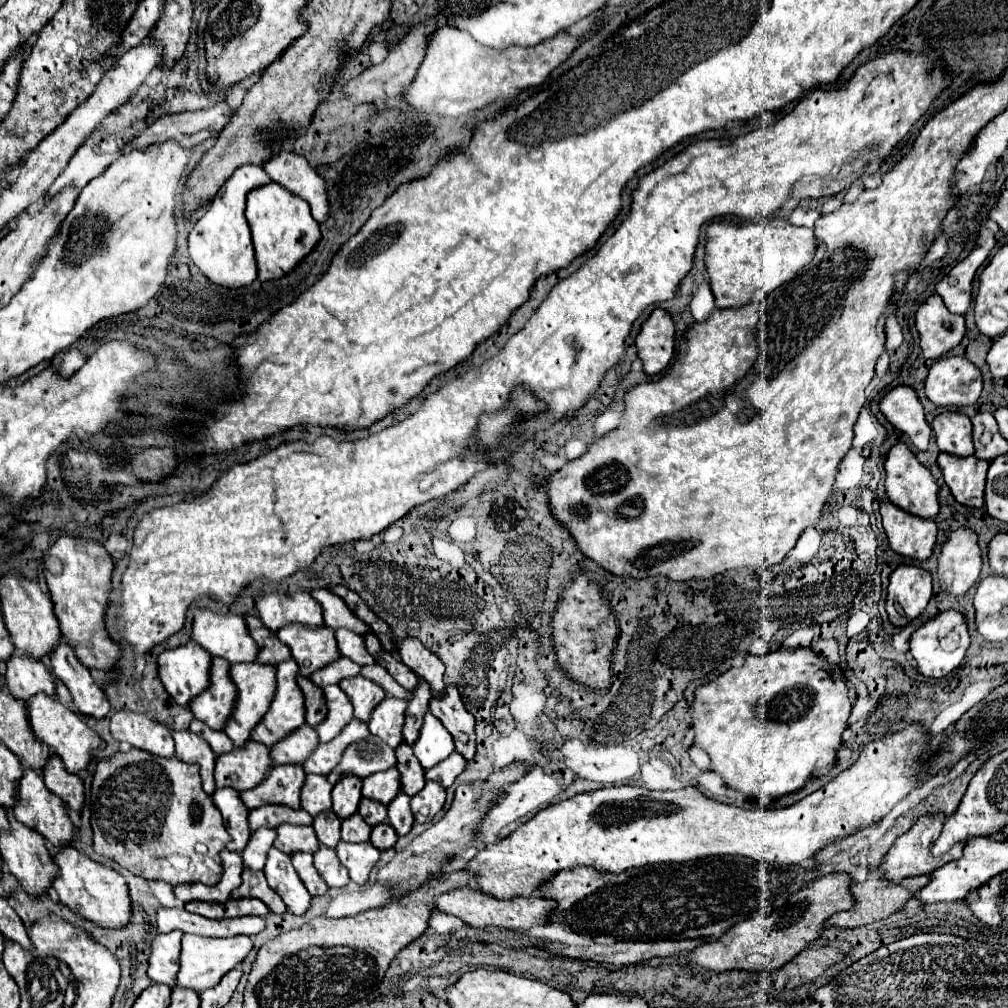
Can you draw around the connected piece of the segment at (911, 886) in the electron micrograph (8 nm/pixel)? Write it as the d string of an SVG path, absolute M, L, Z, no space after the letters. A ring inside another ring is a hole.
M920 875L920 877L908 877L900 885L888 881L888 879L868 879L864 883L852 883L852 895L856 897L856 905L850 911L840 911L828 919L830 925L838 927L862 927L880 919L886 919L888 915L900 911L908 899L912 899L924 885L928 885L930 875Z

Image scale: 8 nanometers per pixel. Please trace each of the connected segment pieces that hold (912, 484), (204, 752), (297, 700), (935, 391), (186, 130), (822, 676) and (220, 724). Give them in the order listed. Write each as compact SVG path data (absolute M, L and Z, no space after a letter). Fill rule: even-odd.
M898 443L888 451L884 469L886 469L886 481L884 481L886 495L896 507L922 519L934 519L938 515L938 487L930 471L914 457L914 453L904 443Z
M176 731L174 741L176 741L176 757L184 763L198 763L200 765L204 791L208 795L212 795L216 791L216 783L214 783L216 755L210 749L210 745L202 737L194 735L192 731Z
M294 659L282 661L278 667L278 689L270 705L270 711L252 731L252 739L264 743L266 747L276 745L276 741L294 733L304 725L304 695L296 685L298 665Z
M942 357L930 367L924 393L938 407L974 405L982 393L982 373L966 357Z
M218 103L206 111L164 115L158 121L154 121L150 127L146 127L142 133L138 133L124 147L124 151L144 151L150 149L152 145L162 145L164 141L170 139L174 139L178 145L184 147L200 145L202 141L218 135L218 131L232 117L232 113L224 115L224 105L226 103Z
M808 647L778 649L764 657L746 655L742 667L732 667L696 689L692 701L692 745L708 753L710 769L722 777L724 785L768 805L776 797L802 789L812 777L812 769L836 763L840 735L846 729L852 707L846 693L846 683L832 677L830 663Z
M214 657L210 687L190 703L194 717L210 729L224 731L224 721L228 721L232 701L236 701L236 685L232 685L232 677L228 677L228 665L228 661Z

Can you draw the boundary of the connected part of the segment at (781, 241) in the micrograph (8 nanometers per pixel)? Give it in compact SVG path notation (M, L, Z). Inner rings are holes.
M768 219L764 223L732 223L732 221L710 221L706 227L706 271L710 275L710 287L716 299L716 307L742 307L746 303L760 302L776 287L792 279L804 265L808 265L816 251L814 231L808 227L796 227L786 219Z

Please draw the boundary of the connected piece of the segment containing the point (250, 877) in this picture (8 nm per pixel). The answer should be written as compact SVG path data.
M244 869L244 873L242 873L242 885L232 891L232 897L238 897L238 899L242 899L242 897L256 897L256 899L260 899L262 903L266 903L270 911L274 911L274 913L278 913L278 915L286 911L284 901L280 899L278 893L274 893L274 891L268 887L266 877L264 877L262 871Z

